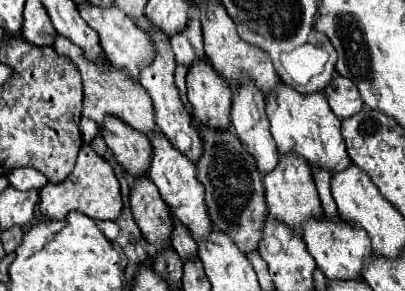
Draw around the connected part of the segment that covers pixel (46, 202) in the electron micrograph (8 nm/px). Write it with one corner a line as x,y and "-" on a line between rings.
83,145
73,173
63,183
47,183
39,191
39,211
49,219
63,219
69,211
79,211
83,215
89,215
91,219
117,219
121,213
121,193
119,193
119,181
113,175
111,165
99,157
89,145

